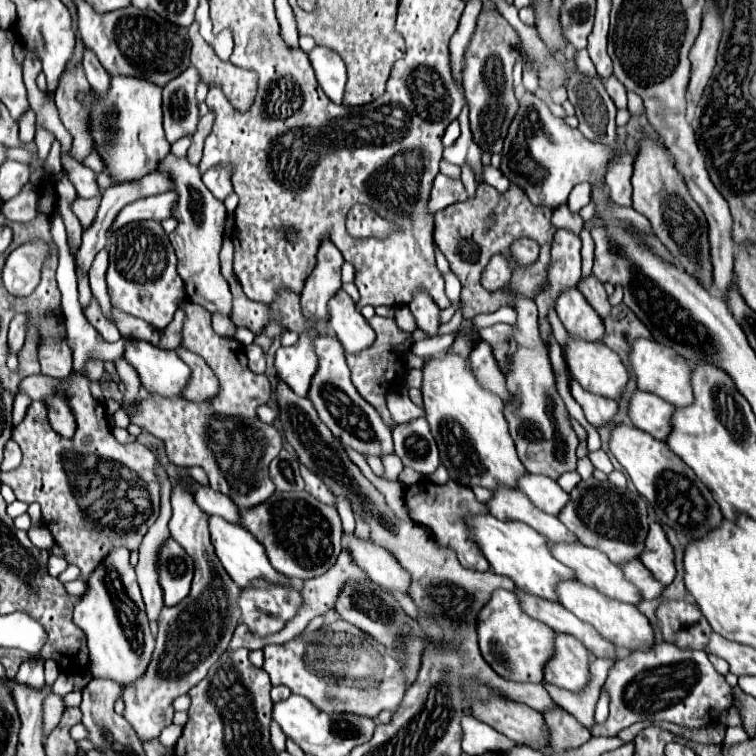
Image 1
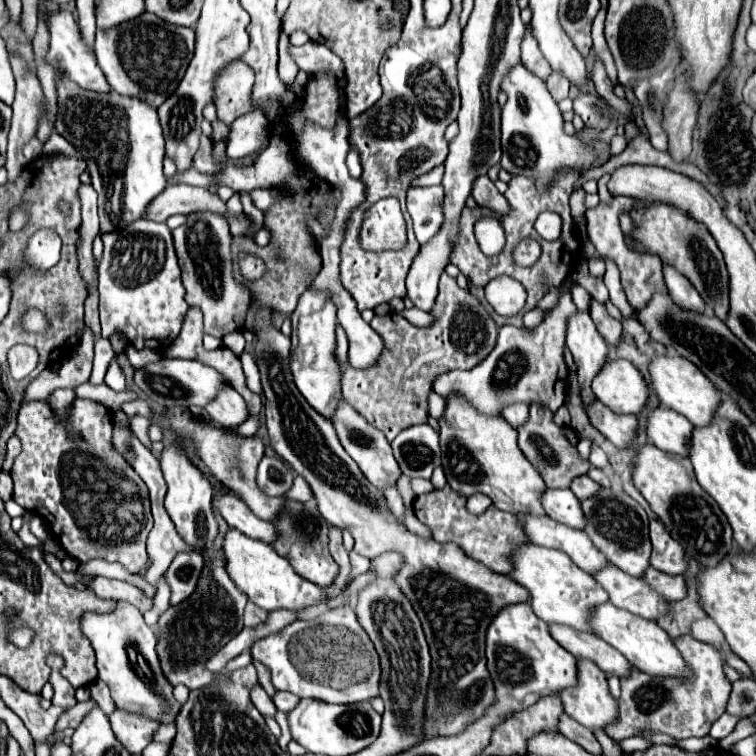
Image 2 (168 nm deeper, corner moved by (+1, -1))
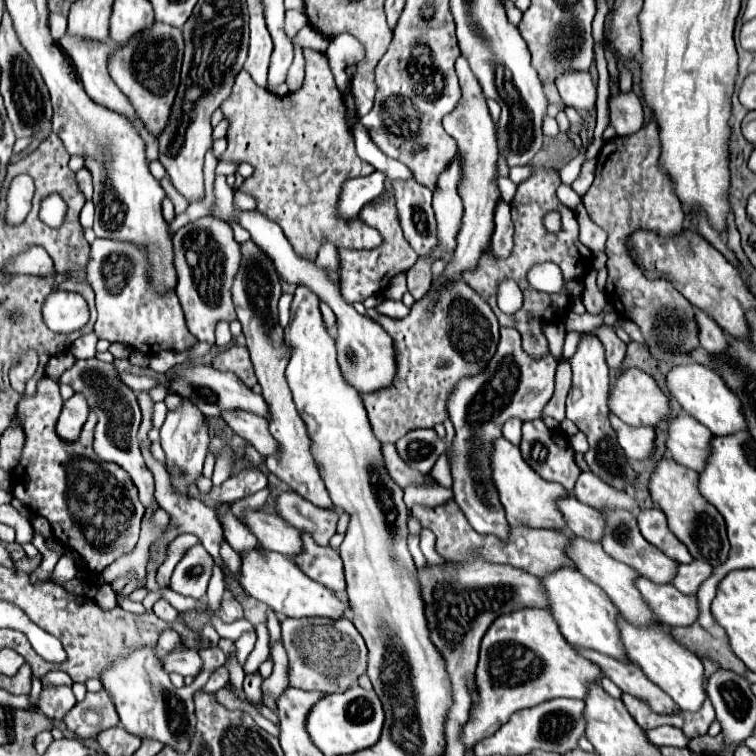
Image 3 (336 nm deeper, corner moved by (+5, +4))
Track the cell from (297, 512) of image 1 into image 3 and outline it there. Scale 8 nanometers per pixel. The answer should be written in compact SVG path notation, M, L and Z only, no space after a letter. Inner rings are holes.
M301 533L301 539L303 539L303 553L293 557L293 561L301 567L301 571L335 593L343 591L345 577L339 553L331 547L317 545L309 533Z

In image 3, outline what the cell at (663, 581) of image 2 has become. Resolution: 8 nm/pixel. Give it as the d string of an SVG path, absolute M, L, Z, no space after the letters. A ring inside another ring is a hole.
M693 561L689 565L679 565L677 573L671 581L673 587L677 587L681 593L685 595L693 595L697 591L697 587L711 575L713 567L709 563L701 563L701 561Z

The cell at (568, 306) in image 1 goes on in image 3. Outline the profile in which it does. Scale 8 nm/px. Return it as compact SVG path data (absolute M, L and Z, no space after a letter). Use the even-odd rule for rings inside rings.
M581 333L579 345L575 355L571 357L573 369L573 385L567 397L567 419L573 421L589 439L589 451L585 453L585 461L589 463L591 471L599 475L603 481L613 485L615 489L631 489L635 485L635 471L625 459L623 449L617 443L617 435L609 425L609 367L605 363L605 351L597 337L591 333Z

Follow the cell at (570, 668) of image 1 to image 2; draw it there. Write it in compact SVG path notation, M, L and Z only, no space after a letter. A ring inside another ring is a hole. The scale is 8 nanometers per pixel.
M579 660L577 666L577 686L559 692L565 704L565 714L577 720L581 726L589 728L591 732L605 730L619 718L617 700L609 694L607 688L607 676L589 660Z

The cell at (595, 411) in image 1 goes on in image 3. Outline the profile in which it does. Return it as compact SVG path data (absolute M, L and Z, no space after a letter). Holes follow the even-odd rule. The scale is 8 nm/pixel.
M609 415L611 427L617 433L619 445L623 447L625 455L629 459L645 459L651 455L653 449L653 439L655 439L655 429L653 427L633 427L617 419L617 415Z

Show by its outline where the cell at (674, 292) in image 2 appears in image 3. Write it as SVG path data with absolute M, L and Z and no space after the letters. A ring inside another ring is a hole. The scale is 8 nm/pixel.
M695 309L695 319L699 327L699 341L701 347L709 353L723 353L727 349L727 337L723 335L723 329L701 309Z

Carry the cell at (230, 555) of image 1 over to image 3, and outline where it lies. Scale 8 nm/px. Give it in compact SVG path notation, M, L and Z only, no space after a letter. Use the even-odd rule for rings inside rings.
M253 547L241 553L241 571L237 577L239 585L245 589L247 595L255 597L257 601L269 605L273 611L281 611L287 617L329 617L339 619L347 611L347 603L339 601L335 593L331 593L321 583L309 579L291 557L281 553L265 551L261 547Z

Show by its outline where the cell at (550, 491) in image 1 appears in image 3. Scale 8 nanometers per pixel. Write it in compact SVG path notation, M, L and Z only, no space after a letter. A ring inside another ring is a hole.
M573 495L561 497L557 501L557 505L559 505L559 511L563 513L567 529L571 533L575 533L579 537L585 537L585 539L601 541L605 521L603 521L603 517L597 509L579 503Z

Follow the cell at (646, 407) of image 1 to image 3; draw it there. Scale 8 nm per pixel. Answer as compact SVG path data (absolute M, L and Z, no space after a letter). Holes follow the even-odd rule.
M689 415L669 419L665 447L673 459L693 471L701 471L705 457L709 455L709 439L713 433Z

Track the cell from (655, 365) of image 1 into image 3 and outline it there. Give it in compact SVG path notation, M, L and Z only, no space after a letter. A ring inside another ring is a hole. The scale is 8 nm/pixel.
M699 363L677 365L667 373L667 389L679 401L683 411L705 425L713 435L731 435L735 431L747 429L745 417L739 407L739 399L727 389L723 379L709 367Z

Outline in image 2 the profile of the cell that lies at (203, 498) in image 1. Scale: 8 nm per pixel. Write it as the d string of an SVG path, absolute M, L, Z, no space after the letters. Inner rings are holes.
M221 494L215 500L215 506L217 506L217 510L221 512L221 516L227 520L227 524L231 528L237 528L245 536L261 540L265 544L273 544L275 542L275 538L277 538L275 526L271 522L267 522L267 520L257 518L247 508L247 504L241 498L237 498L235 494Z

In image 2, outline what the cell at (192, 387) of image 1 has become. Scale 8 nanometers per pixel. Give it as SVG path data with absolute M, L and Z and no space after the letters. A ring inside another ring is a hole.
M225 388L225 392L221 392L221 396L213 400L213 404L205 406L205 410L213 422L227 428L235 428L249 418L245 400L233 388Z

